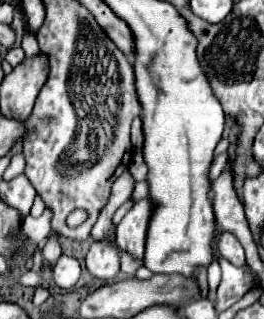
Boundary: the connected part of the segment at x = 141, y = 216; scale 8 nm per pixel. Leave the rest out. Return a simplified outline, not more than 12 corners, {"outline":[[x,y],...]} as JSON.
{"outline":[[135,202],[115,228],[117,246],[143,258],[153,202]]}

